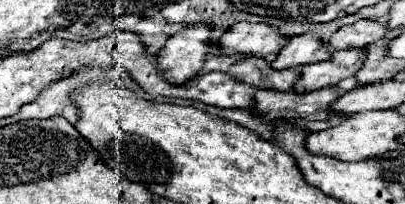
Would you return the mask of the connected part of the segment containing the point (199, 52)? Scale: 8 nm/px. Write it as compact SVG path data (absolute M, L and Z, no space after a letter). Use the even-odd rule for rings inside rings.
M187 25L183 31L171 35L157 53L157 67L169 83L183 85L203 67L205 55L213 45L207 43L211 33L209 25Z

